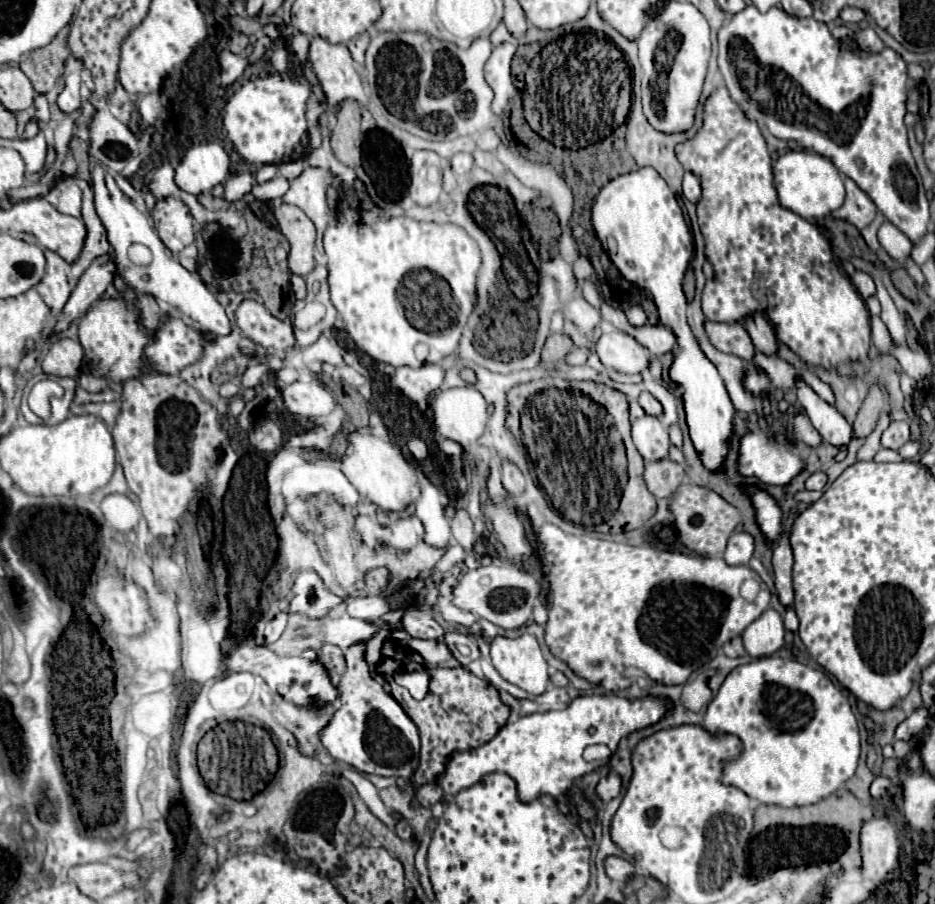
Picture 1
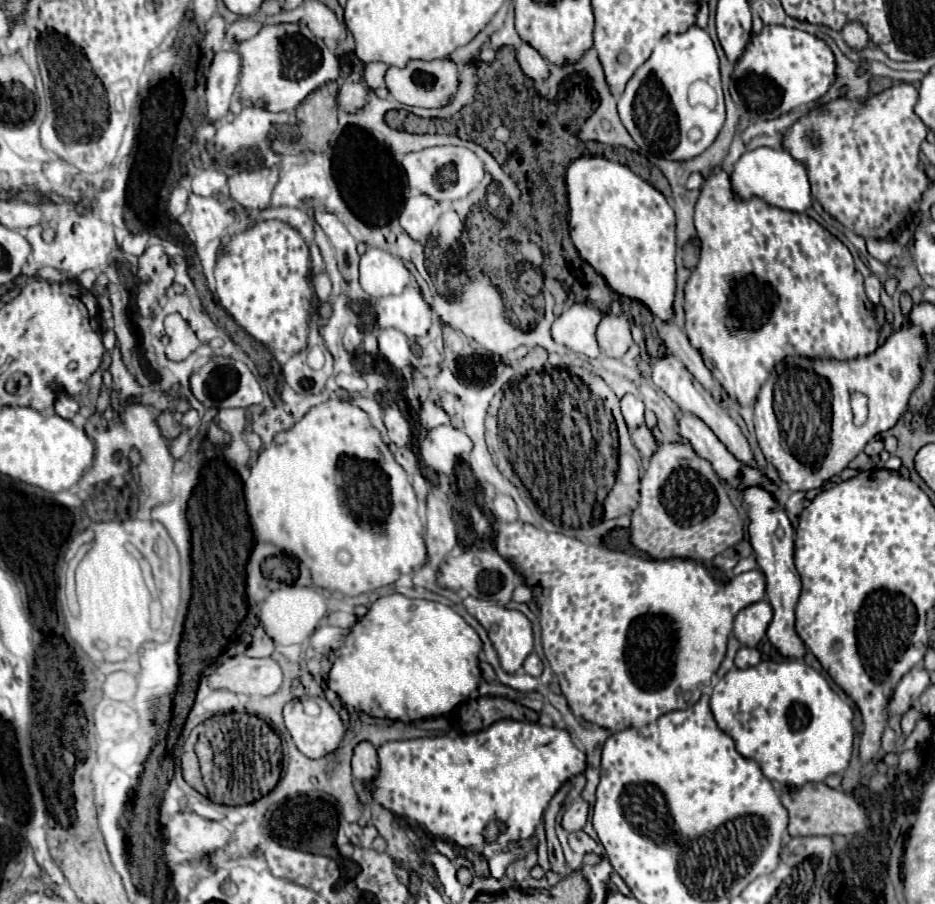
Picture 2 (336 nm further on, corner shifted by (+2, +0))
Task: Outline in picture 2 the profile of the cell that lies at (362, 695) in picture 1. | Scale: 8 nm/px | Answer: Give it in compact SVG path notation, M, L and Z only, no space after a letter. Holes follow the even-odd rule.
M295 698L291 700L285 708L283 708L283 720L285 726L289 730L289 734L293 736L295 746L299 748L299 752L303 752L307 758L323 758L329 752L333 752L341 738L345 736L345 726L339 718L339 714L335 712L335 708L323 700L323 698Z

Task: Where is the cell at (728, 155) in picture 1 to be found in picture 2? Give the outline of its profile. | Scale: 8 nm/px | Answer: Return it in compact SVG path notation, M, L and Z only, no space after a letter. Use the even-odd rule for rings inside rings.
M715 172L709 174L701 186L701 196L697 200L695 206L695 228L699 232L699 240L701 240L701 258L697 262L697 266L693 268L687 284L685 284L685 332L687 338L691 342L693 348L697 348L703 356L705 366L713 372L713 376L719 380L723 392L735 400L741 406L753 406L759 394L759 388L763 386L763 382L767 380L767 376L773 372L775 364L781 362L785 356L803 356L803 358L835 358L835 360L851 360L857 356L867 356L871 352L875 352L877 338L879 338L879 326L871 314L871 310L867 308L867 296L863 290L863 276L861 272L855 268L853 258L849 254L849 250L845 248L845 244L841 240L837 240L831 232L827 232L821 224L817 224L813 218L809 218L807 214L797 214L797 212L787 212L781 208L771 208L767 202L759 200L759 198L751 198L751 200L735 200L733 192L731 192L731 184L729 184L729 174L727 172Z

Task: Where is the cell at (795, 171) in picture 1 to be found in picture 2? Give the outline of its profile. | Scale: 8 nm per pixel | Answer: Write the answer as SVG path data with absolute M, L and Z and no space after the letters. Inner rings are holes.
M757 148L745 152L733 166L731 174L731 190L737 200L749 200L757 196L765 200L769 206L777 206L789 212L805 212L811 206L811 192L805 168L795 162L785 150L775 148Z

